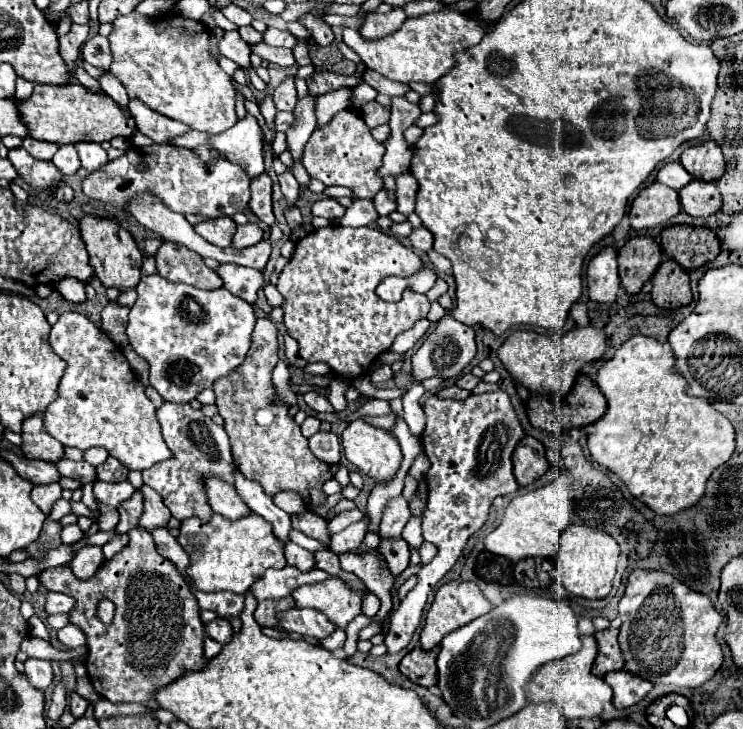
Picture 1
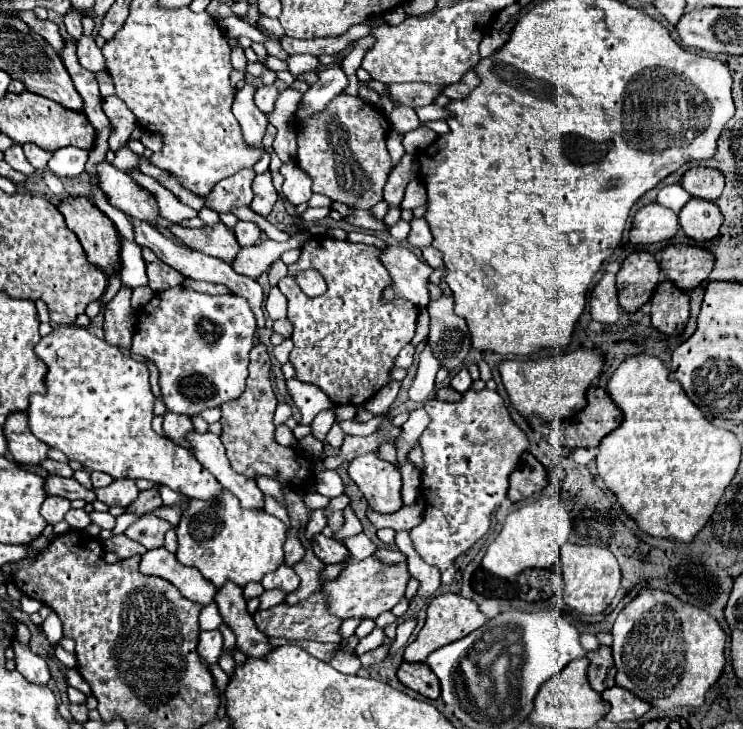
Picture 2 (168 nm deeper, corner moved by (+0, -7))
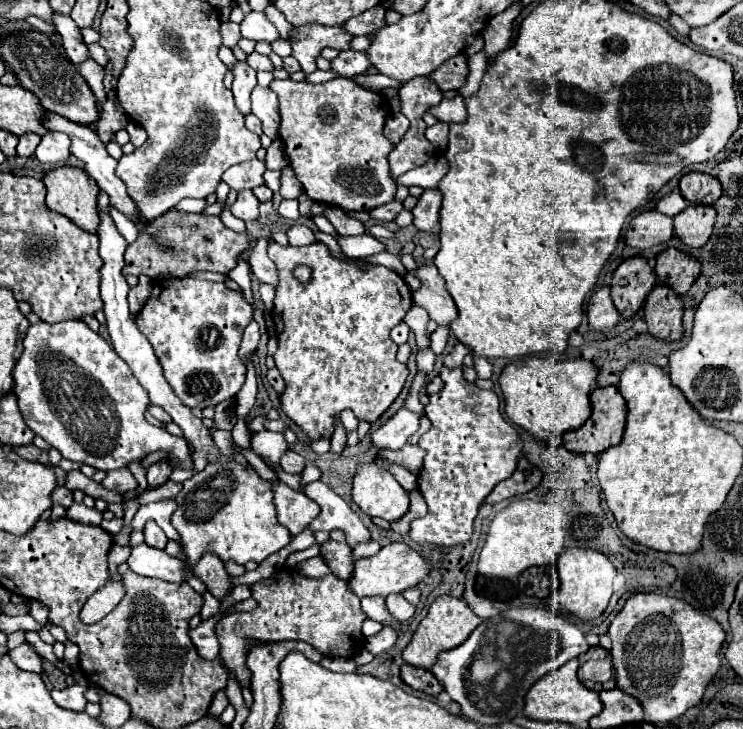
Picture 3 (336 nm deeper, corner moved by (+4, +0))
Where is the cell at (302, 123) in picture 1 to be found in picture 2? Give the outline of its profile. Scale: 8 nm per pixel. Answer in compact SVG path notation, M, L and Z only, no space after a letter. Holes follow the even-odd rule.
M328 67L318 73L318 81L304 93L300 117L310 117L324 109L332 97L340 95L348 87L348 77L342 67Z

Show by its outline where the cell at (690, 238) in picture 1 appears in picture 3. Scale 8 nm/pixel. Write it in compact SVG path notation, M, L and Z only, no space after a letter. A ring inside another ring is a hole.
M666 248L656 256L656 276L676 294L688 292L688 288L700 276L700 270L702 266L694 256L676 248Z

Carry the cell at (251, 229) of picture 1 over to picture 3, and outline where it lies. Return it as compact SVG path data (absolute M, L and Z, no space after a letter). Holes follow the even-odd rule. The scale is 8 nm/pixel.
M244 190L238 194L236 202L232 204L232 214L244 222L250 222L250 220L256 220L258 218L258 198L254 198L252 190Z

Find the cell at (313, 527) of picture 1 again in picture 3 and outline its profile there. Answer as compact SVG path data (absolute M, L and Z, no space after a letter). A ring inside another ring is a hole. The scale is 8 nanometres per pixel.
M326 540L320 544L320 556L326 560L330 570L342 578L348 580L348 574L352 572L352 548L348 544L336 542L336 540Z

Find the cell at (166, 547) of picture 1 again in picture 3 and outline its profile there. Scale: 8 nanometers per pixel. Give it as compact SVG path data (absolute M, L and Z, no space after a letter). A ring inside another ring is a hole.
M140 544L132 548L128 566L132 572L142 576L152 576L176 584L186 582L186 564L180 558L174 558L164 550L152 548L148 544Z

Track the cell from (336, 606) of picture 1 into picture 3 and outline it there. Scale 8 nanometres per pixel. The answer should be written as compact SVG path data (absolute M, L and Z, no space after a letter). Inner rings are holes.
M392 542L388 546L382 546L378 554L360 558L354 562L354 570L348 580L348 588L358 598L366 598L366 596L386 598L388 594L400 594L402 590L416 586L428 572L430 572L430 566L424 562L424 558L414 548L410 548L408 544L402 544L402 542Z

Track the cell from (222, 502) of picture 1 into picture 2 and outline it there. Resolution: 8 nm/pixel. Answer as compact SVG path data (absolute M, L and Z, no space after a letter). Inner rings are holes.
M64 325L54 327L54 331L40 339L36 345L36 355L46 363L48 373L46 393L34 395L26 409L28 427L30 431L48 447L60 449L68 459L82 463L88 471L102 471L114 479L150 479L154 483L168 485L174 491L184 493L186 497L194 499L216 499L222 495L222 485L204 469L194 455L182 445L160 437L152 429L152 407L154 395L148 383L148 367L134 357L126 357L120 353L118 347L108 345L106 341L92 335L88 329L78 325Z

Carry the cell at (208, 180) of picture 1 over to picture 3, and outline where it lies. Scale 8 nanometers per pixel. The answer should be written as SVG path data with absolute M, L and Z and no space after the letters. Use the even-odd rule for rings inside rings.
M254 158L254 160L240 162L240 164L232 166L230 170L226 170L226 174L222 176L222 180L224 180L232 190L236 190L236 192L252 190L252 188L264 184L262 172L264 172L264 162L260 162L258 158Z

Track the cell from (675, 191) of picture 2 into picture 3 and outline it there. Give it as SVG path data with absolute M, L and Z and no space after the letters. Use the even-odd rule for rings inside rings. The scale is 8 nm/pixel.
M674 190L674 192L670 192L670 194L666 194L666 196L662 196L662 198L658 200L656 210L662 212L662 214L668 214L668 216L676 216L676 214L680 214L686 206L688 206L688 200L686 200L678 190Z

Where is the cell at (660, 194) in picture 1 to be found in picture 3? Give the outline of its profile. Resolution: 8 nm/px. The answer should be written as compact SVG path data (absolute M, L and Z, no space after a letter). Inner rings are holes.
M646 210L634 216L626 230L626 244L646 250L660 242L668 242L674 234L672 218L660 214L658 210Z

